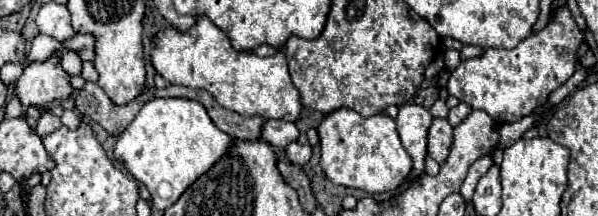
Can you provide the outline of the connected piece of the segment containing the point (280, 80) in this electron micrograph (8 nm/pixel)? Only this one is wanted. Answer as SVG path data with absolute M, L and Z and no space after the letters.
M207 16L197 18L197 24L183 34L171 26L161 30L151 46L151 60L157 74L171 84L205 88L223 108L247 118L263 116L295 122L301 116L301 94L291 82L283 48L277 48L277 52L267 58L237 52L227 34L219 30Z

